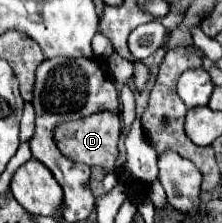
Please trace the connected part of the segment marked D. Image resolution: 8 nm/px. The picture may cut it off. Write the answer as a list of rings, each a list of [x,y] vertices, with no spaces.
[[[103,111],[103,113],[93,113],[85,119],[77,119],[77,121],[65,121],[61,125],[57,125],[55,131],[55,143],[59,147],[59,151],[67,157],[73,159],[77,163],[85,163],[89,167],[93,165],[101,165],[107,173],[113,171],[113,165],[118,159],[118,140],[121,135],[121,117],[119,114]]]

